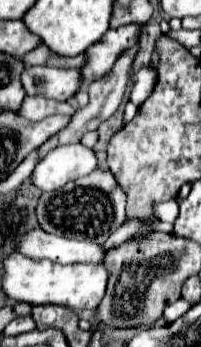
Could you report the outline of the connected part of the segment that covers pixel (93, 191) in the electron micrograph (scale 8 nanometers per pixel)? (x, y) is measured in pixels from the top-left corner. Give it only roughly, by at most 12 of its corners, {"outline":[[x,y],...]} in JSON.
{"outline":[[109,170],[39,198],[45,232],[103,244],[125,222]]}

